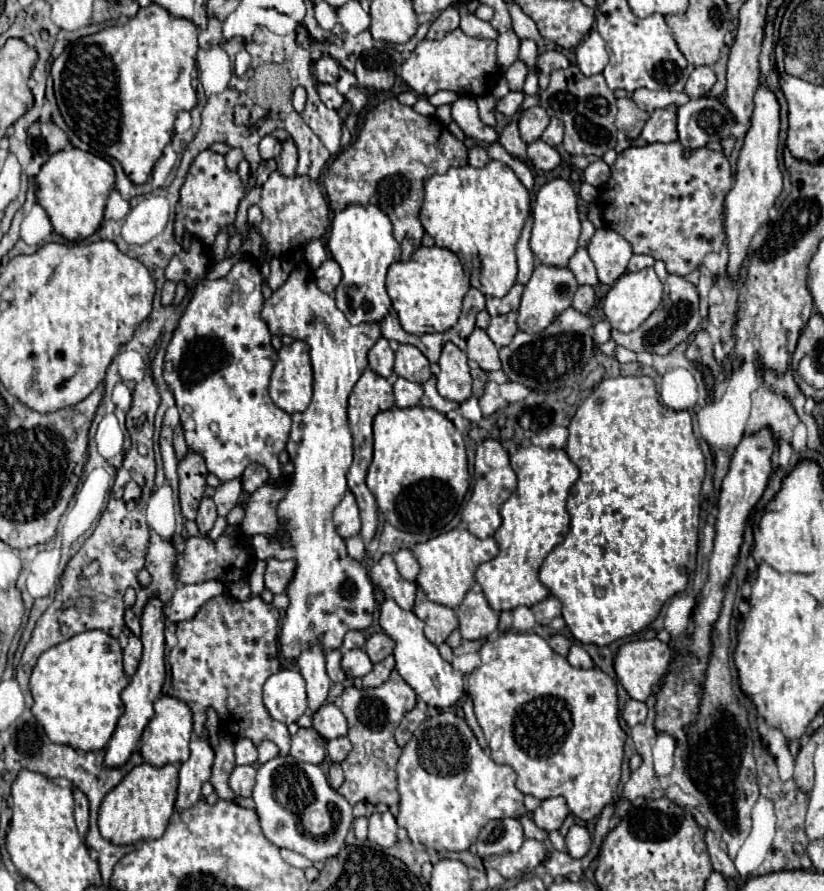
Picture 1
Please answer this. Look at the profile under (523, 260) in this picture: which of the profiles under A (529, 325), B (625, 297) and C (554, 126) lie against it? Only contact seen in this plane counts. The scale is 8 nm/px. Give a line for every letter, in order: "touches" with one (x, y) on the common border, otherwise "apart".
A: touches (532, 274)
B: apart
C: apart

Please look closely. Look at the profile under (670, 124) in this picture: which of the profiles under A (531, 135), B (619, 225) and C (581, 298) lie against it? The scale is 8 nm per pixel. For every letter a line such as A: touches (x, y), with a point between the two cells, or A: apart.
A: apart
B: touches (654, 142)
C: apart

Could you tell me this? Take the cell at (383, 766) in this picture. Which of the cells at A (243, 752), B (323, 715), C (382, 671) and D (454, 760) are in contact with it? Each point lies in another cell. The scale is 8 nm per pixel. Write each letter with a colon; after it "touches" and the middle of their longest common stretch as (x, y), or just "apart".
A: apart
B: touches (344, 717)
C: touches (381, 683)
D: touches (397, 777)

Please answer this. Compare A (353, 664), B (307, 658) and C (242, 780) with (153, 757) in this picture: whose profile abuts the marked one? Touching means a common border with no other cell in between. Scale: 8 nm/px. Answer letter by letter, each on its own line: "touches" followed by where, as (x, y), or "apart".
A: apart
B: apart
C: apart

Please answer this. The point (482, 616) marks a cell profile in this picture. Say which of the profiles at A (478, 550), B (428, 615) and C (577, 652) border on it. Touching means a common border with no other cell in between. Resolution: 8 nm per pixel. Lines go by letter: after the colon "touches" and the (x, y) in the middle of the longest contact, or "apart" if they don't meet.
A: touches (464, 596)
B: touches (457, 618)
C: apart

